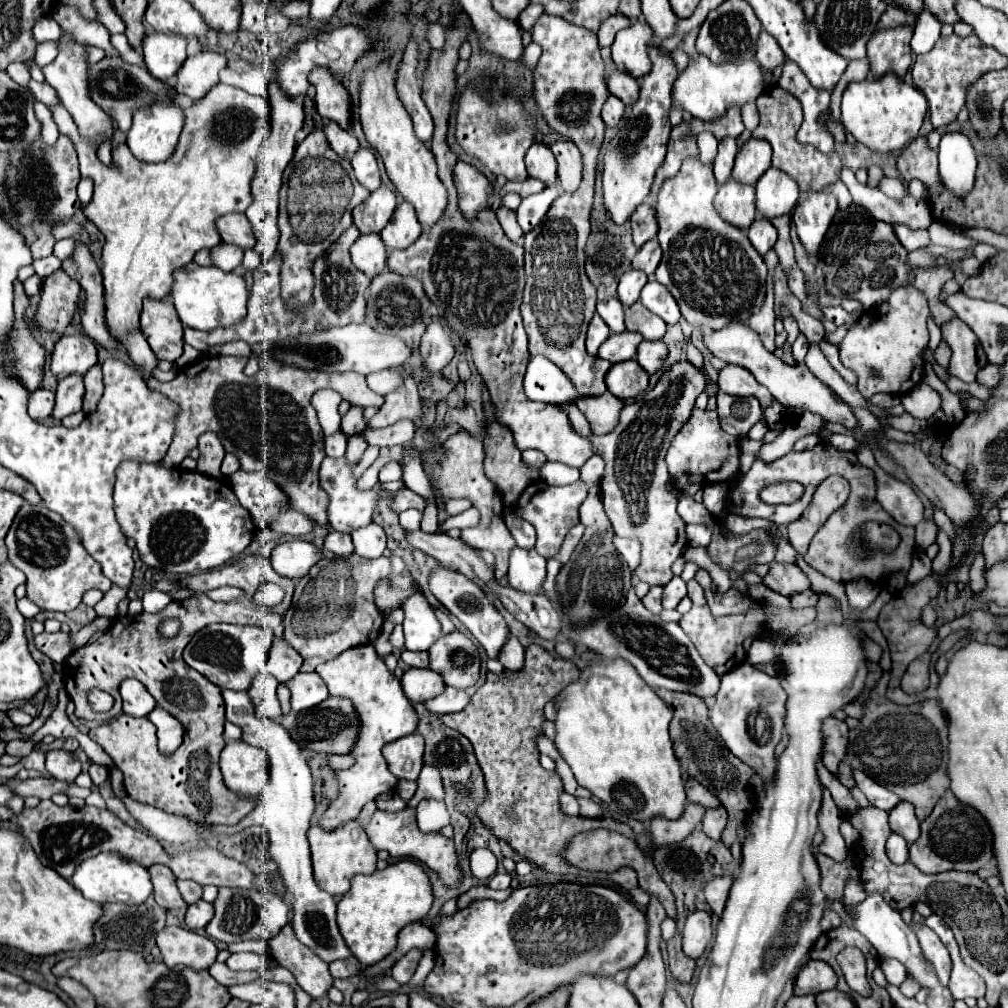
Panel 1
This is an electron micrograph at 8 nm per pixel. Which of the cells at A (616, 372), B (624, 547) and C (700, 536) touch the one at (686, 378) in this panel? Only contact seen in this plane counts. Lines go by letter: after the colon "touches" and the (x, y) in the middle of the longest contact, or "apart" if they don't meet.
A: touches (638, 397)
B: touches (640, 547)
C: touches (686, 535)

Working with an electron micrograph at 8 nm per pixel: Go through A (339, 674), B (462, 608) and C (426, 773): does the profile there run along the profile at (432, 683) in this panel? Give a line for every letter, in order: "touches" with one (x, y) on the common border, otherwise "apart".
A: touches (404, 693)
B: apart
C: apart

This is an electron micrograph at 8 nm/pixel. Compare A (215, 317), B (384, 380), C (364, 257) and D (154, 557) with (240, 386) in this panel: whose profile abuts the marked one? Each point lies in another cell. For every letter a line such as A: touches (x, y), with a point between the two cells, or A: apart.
A: apart
B: touches (371, 389)
C: apart
D: touches (167, 466)

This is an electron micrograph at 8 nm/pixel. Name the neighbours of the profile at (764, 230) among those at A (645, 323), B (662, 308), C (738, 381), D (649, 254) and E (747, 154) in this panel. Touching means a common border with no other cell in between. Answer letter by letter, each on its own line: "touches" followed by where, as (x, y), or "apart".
A: apart
B: apart
C: apart
D: apart
E: apart

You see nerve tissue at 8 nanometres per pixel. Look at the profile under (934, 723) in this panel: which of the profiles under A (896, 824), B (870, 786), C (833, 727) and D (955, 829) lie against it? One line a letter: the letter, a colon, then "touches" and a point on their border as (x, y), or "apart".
A: touches (913, 807)
B: touches (878, 783)
C: touches (847, 743)
D: touches (935, 804)

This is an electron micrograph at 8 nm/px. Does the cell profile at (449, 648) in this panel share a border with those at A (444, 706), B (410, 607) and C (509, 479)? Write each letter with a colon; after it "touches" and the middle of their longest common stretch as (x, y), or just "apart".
A: touches (456, 687)
B: touches (434, 642)
C: apart

